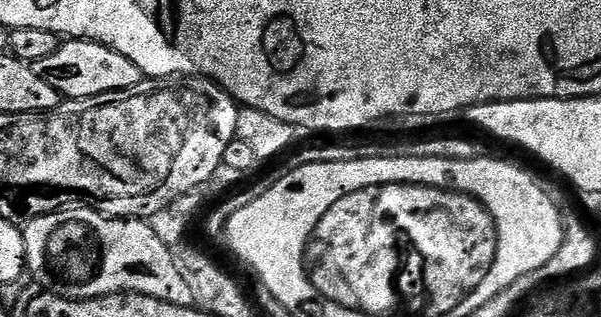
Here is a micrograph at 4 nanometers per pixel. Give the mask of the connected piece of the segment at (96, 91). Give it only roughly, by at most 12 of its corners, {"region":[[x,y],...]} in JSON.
{"region":[[66,40],[33,63],[63,99],[136,90],[144,76],[99,42]]}

